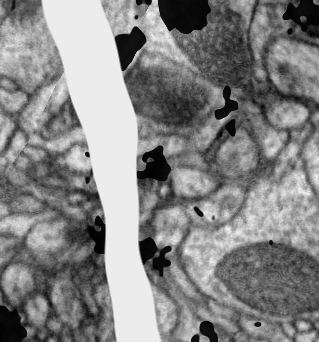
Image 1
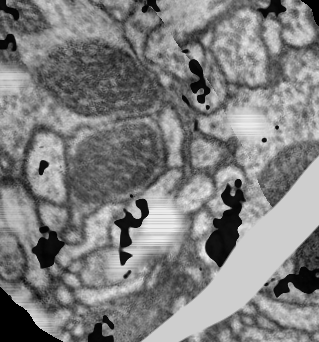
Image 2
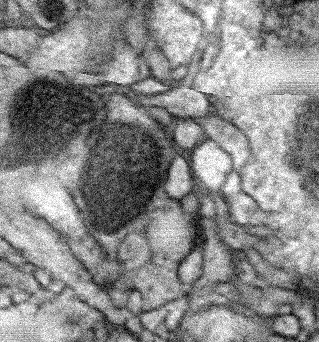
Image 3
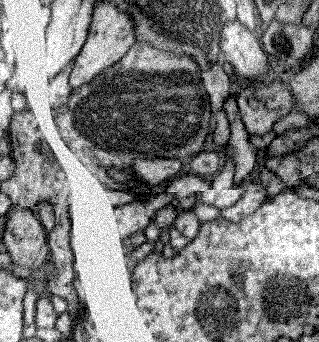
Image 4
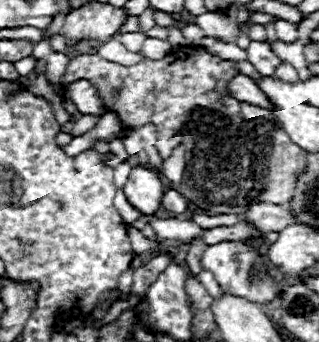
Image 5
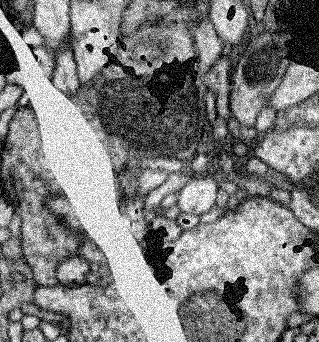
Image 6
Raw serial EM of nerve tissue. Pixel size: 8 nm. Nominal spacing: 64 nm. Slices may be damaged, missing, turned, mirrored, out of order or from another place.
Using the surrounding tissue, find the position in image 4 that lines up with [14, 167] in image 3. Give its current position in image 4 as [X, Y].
[129, 7]

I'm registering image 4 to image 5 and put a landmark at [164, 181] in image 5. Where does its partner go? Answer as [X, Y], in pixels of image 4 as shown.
[178, 174]

